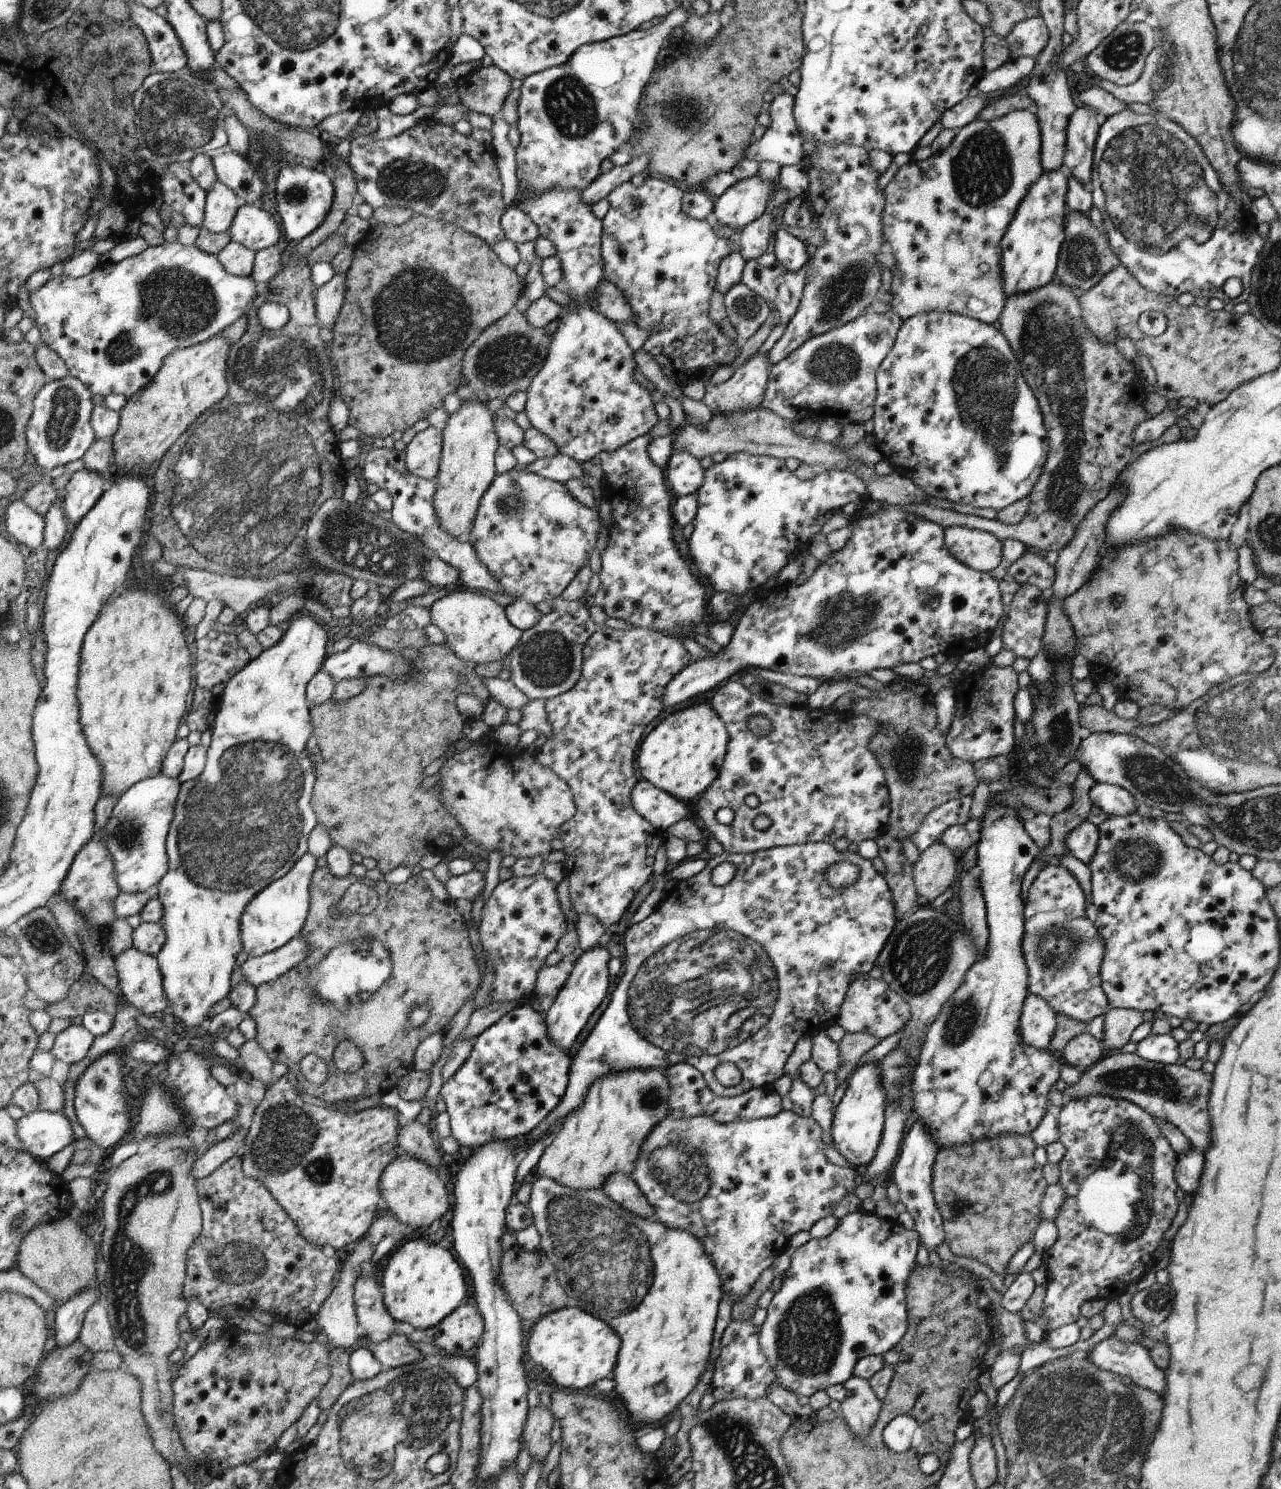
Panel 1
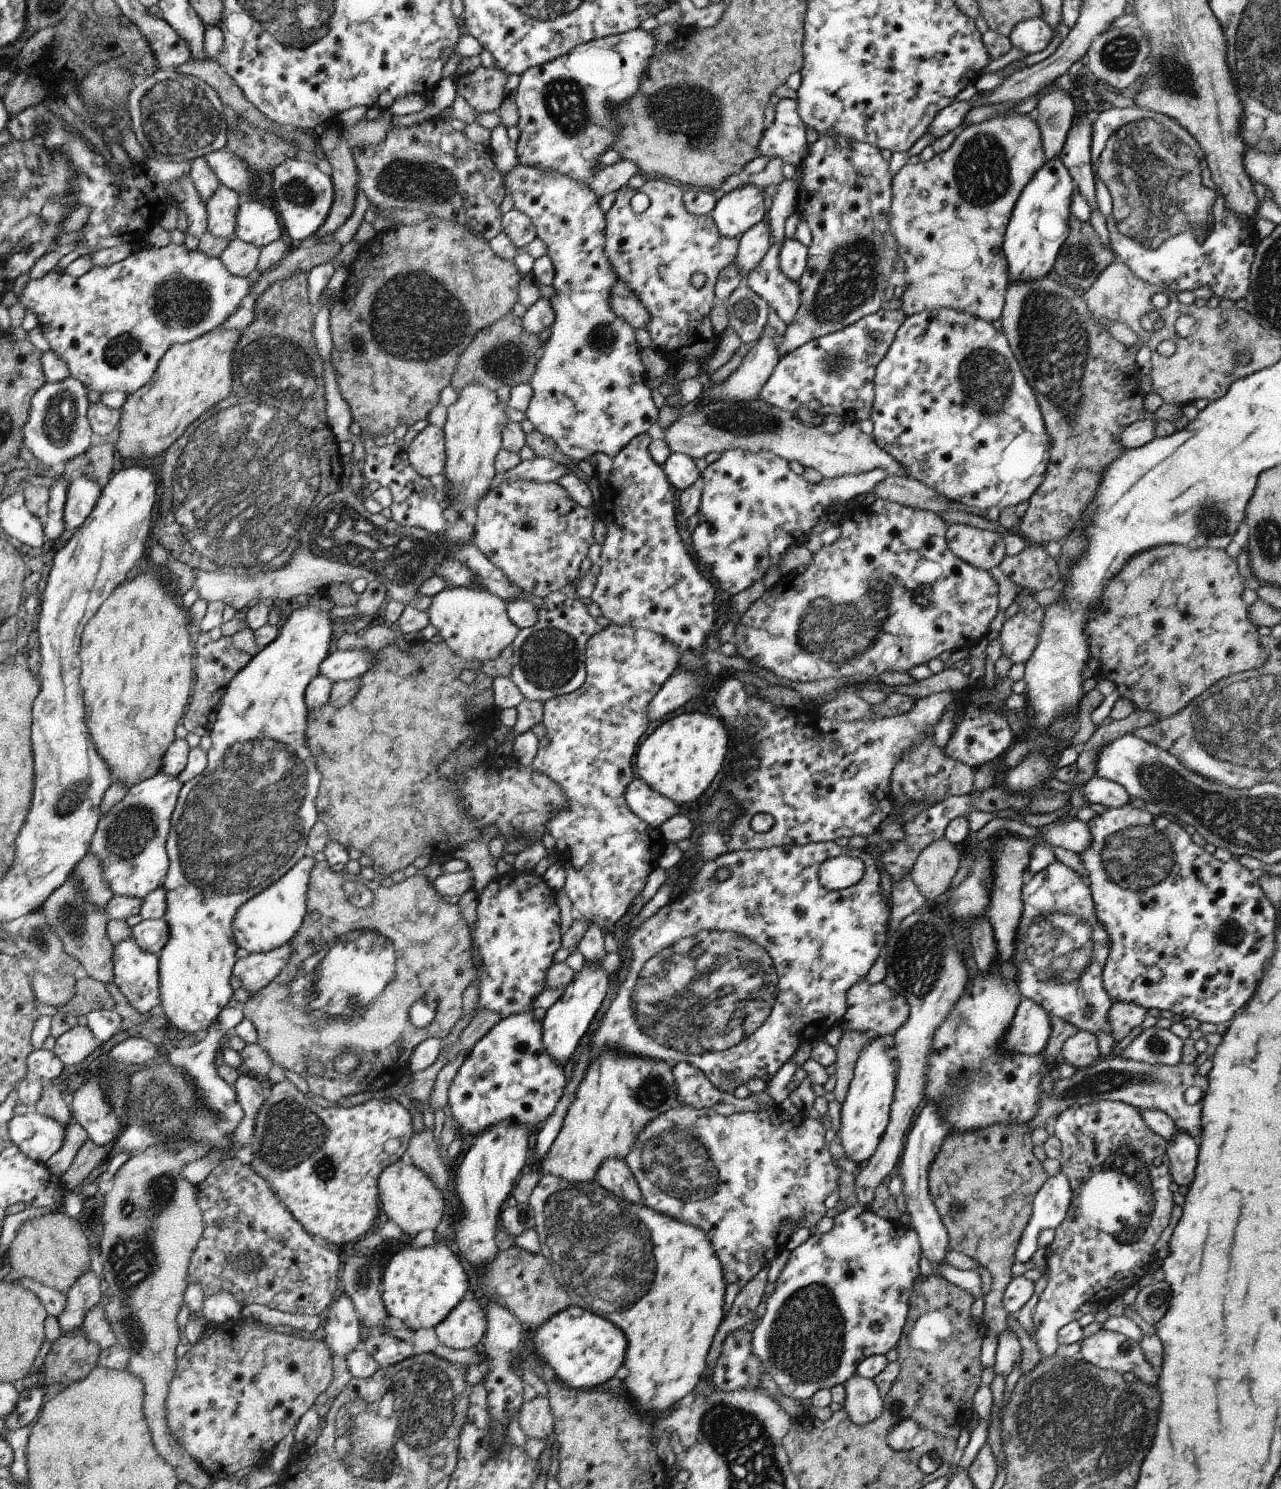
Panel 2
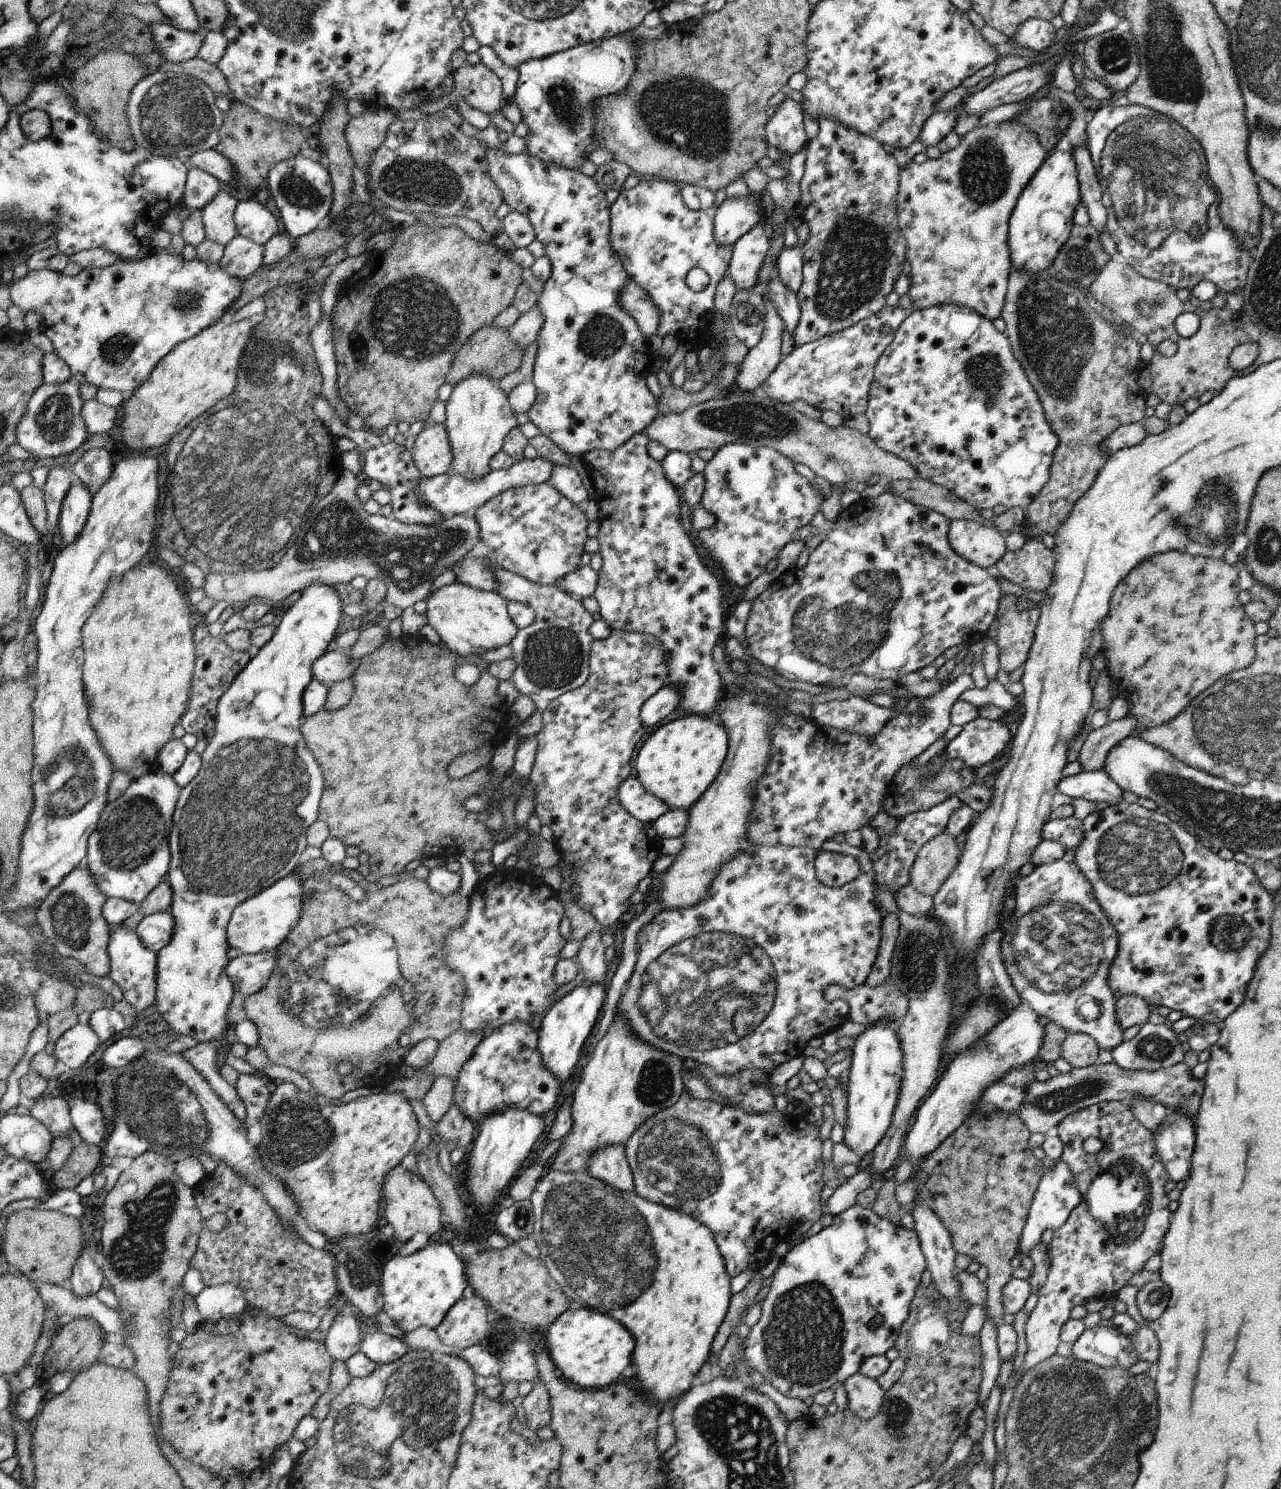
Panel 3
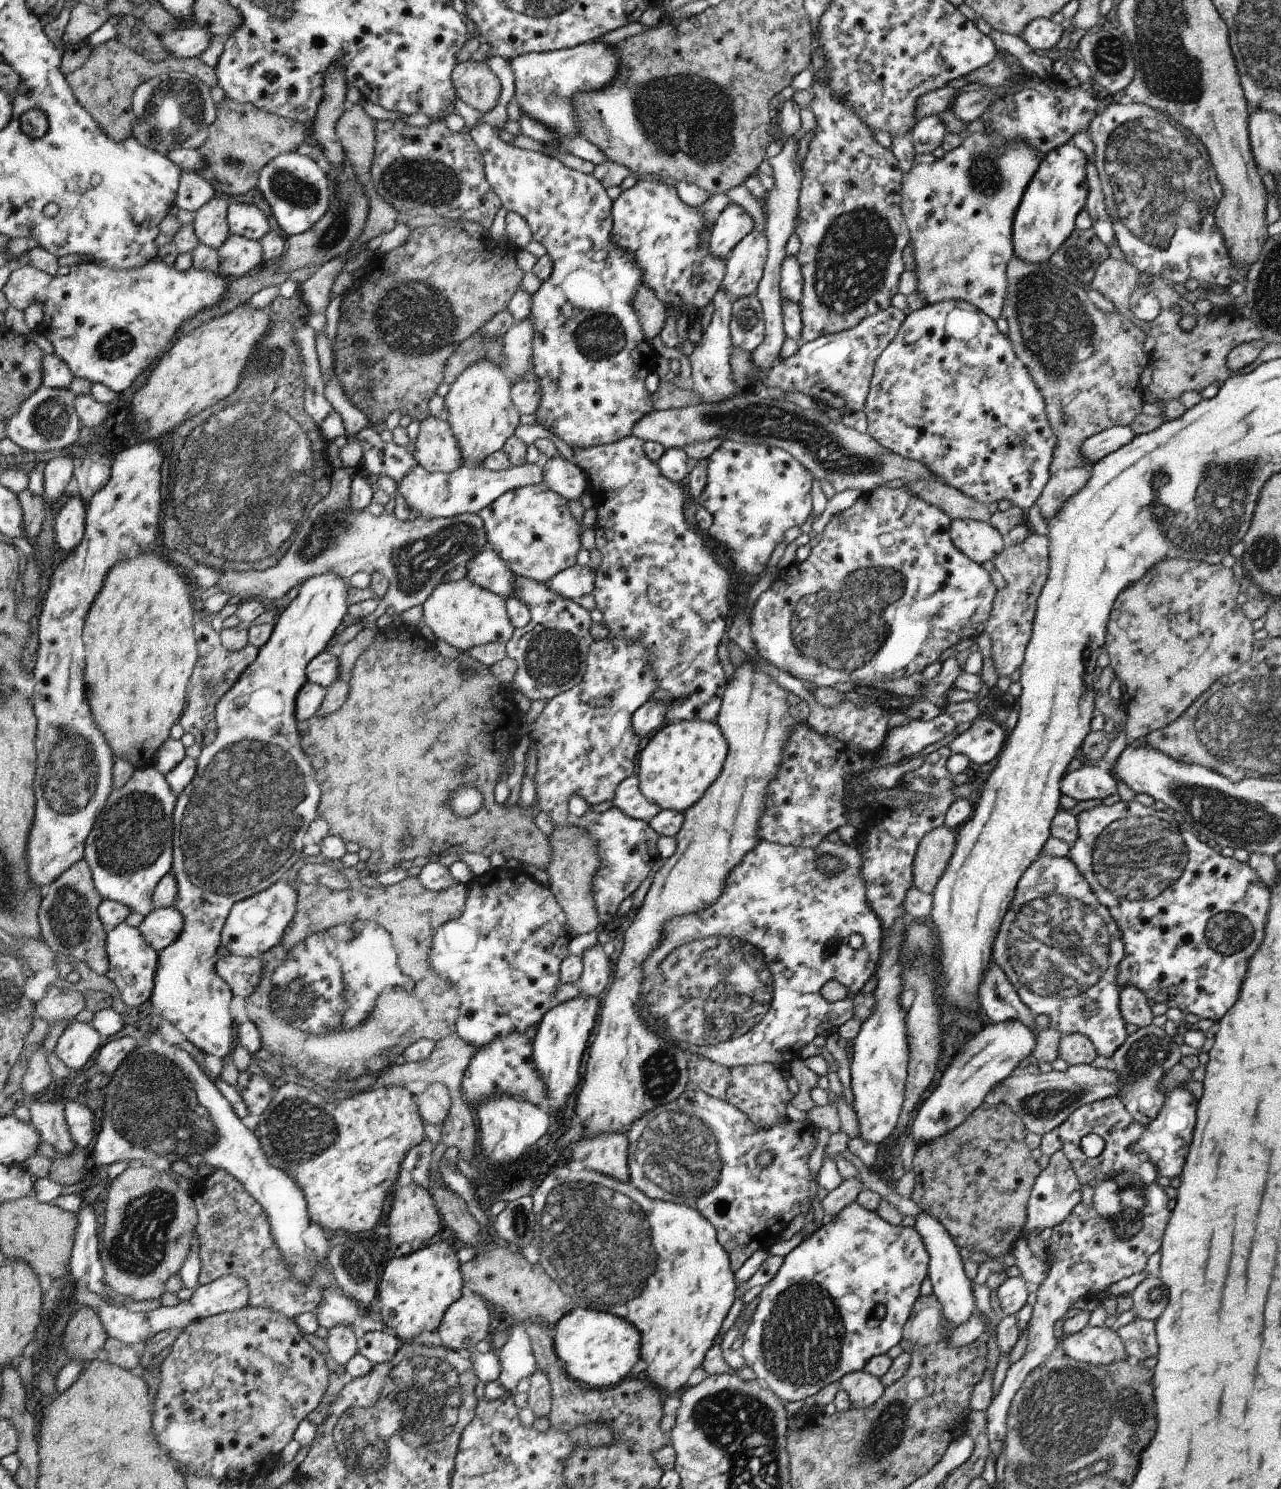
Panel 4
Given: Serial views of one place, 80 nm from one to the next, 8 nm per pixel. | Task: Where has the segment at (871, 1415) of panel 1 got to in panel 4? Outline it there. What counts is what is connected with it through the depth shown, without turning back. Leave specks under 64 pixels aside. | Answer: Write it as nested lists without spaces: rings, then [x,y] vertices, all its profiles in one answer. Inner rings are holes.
[[[865,1370],[850,1373],[840,1381],[841,1388],[848,1393],[852,1407],[855,1409],[871,1407],[885,1391],[881,1380]]]

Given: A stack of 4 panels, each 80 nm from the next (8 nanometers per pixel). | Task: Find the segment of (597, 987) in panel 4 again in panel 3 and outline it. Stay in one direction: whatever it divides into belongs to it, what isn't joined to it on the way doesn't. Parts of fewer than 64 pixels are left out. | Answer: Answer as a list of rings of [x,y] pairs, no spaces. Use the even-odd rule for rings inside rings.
[[[601,929],[590,931],[583,938],[580,949],[577,952],[585,981],[604,983],[608,966],[604,956],[606,947],[602,943],[601,935]]]

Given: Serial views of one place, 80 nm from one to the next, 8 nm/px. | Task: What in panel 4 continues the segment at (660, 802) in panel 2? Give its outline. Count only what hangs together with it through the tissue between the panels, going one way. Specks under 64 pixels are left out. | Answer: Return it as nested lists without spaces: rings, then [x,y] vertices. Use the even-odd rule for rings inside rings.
[[[637,776],[625,778],[615,790],[615,797],[612,804],[620,807],[632,818],[649,822],[661,810],[655,802],[650,802],[640,790]]]

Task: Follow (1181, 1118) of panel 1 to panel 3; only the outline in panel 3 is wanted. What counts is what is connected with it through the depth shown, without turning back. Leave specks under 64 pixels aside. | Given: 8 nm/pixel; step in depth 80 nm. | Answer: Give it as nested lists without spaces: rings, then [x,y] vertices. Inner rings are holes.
[[[1184,1060],[1174,1066],[1162,1067],[1153,1071],[1146,1069],[1126,1070],[1119,1067],[1114,1061],[1107,1064],[1097,1063],[1087,1067],[1073,1067],[1068,1074],[1061,1073],[1056,1077],[1051,1077],[1046,1082],[1032,1081],[1027,1086],[1025,1105],[1017,1115],[1024,1121],[1026,1128],[1028,1128],[1031,1133],[1045,1134],[1045,1132],[1050,1130],[1050,1127],[1057,1127],[1068,1115],[1086,1109],[1091,1105],[1098,1105],[1104,1101],[1124,1101],[1130,1103],[1130,1101],[1134,1099],[1155,1099],[1157,1103],[1164,1105],[1167,1110],[1171,1109],[1174,1111],[1180,1108],[1182,1111],[1185,1111],[1185,1114],[1189,1115],[1195,1124],[1199,1103],[1205,1089],[1204,1086],[1205,1080],[1193,1077],[1192,1068],[1190,1068]]]

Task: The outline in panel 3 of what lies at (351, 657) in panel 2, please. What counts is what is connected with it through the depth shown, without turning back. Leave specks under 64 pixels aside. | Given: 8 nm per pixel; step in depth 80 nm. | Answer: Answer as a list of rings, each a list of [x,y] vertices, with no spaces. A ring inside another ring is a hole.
[[[326,651],[313,666],[313,678],[329,687],[332,683],[352,678],[356,666],[358,664],[356,660],[353,662],[351,654]]]

